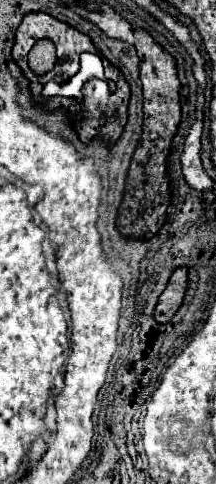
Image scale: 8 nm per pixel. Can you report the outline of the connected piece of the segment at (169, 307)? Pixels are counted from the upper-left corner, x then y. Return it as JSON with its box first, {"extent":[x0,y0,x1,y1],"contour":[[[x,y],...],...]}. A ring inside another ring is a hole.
{"extent":[154,267,188,323],"contour":[[[186,267],[174,269],[174,273],[170,275],[170,281],[154,309],[154,319],[158,323],[168,323],[172,319],[172,315],[178,311],[178,307],[182,305],[182,299],[184,299],[186,283],[188,283],[188,269]]]}

